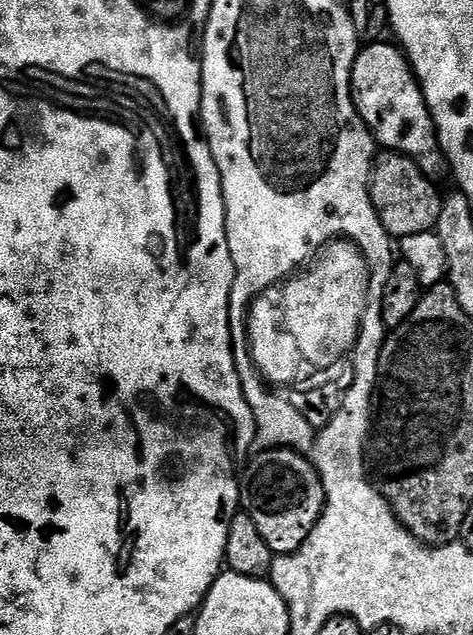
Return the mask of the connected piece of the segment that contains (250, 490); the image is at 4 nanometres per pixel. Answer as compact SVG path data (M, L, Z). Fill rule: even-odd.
M264 448L261 454L249 464L243 467L240 478L240 504L243 513L254 520L258 532L262 532L262 540L270 544L273 555L293 554L300 545L310 536L314 524L324 513L324 485L320 474L312 464L311 457L305 456L295 448Z

